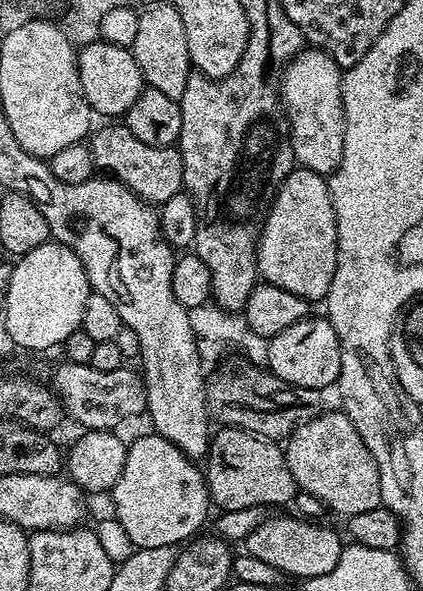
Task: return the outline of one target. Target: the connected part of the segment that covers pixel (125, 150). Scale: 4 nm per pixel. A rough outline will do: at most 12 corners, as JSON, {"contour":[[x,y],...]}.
{"contour":[[125,125],[90,136],[96,168],[140,199],[180,194],[178,146],[154,147]]}

